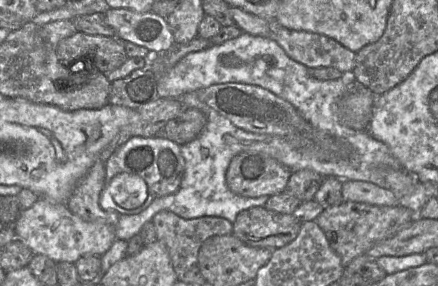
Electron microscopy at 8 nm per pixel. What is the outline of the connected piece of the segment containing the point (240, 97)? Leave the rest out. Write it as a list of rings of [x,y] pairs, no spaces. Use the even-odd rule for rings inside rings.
[[[223,83],[202,88],[196,93],[201,101],[237,127],[253,133],[279,136],[304,155],[324,162],[337,162],[348,160],[355,154],[345,139],[313,127],[291,103],[262,87],[244,83]]]

